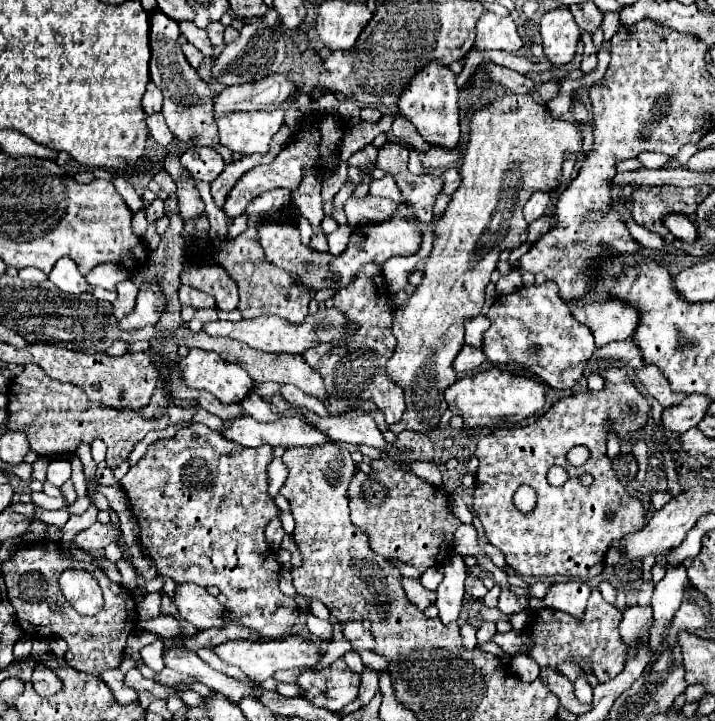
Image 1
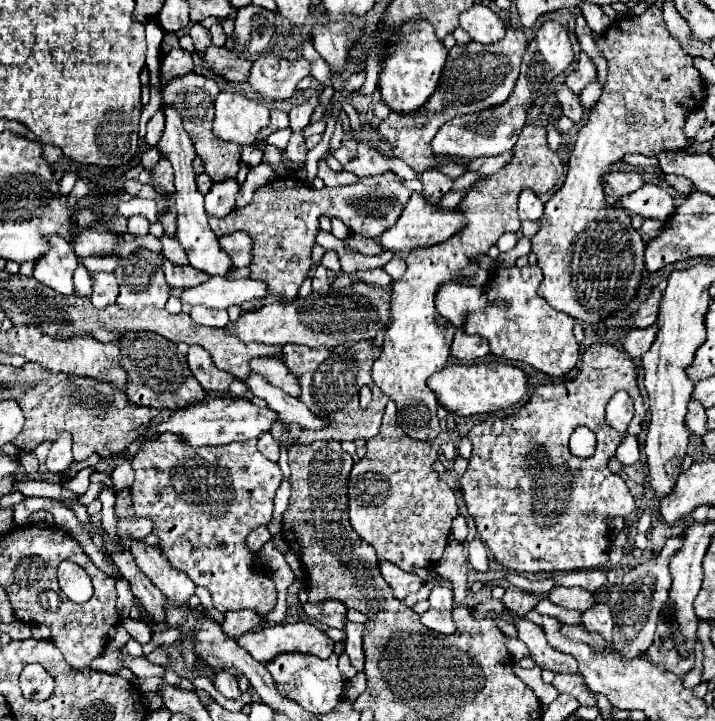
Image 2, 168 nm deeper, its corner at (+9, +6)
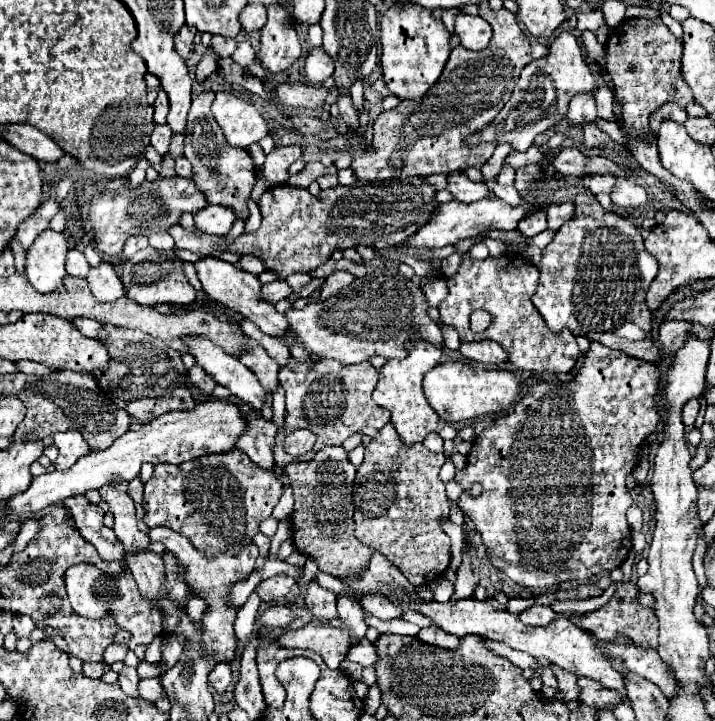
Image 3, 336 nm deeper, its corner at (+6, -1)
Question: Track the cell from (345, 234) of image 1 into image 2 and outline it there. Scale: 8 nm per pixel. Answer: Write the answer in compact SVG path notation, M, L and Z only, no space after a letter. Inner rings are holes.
M325 250L323 258L321 258L321 266L329 268L331 272L339 272L341 270L341 264L339 264L339 256L335 250Z

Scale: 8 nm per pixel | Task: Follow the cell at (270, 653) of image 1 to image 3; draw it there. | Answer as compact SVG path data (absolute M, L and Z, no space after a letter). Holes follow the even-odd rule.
M312 621L296 631L286 631L280 635L280 643L288 649L310 649L320 653L330 669L338 669L348 655L352 637L346 629Z

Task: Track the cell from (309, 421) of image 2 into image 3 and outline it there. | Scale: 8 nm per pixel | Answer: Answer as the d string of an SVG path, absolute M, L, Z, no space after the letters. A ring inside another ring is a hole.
M184 337L182 341L188 345L188 353L194 357L196 365L200 365L216 385L226 387L232 395L240 397L254 409L262 409L264 387L256 375L248 371L248 367L244 367L236 357L228 355L218 345L210 343L206 337Z

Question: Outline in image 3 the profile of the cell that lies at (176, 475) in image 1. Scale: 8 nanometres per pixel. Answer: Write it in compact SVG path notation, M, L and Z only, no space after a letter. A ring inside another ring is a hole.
M242 451L200 457L180 465L164 463L160 467L154 467L154 475L146 481L144 497L148 503L146 503L144 523L148 527L174 529L176 533L184 535L204 555L218 555L218 553L238 555L248 543L252 543L252 537L258 533L260 521L272 515L272 509L278 503L280 495L282 495L280 479L276 479L272 471L254 465L250 457L244 455Z

